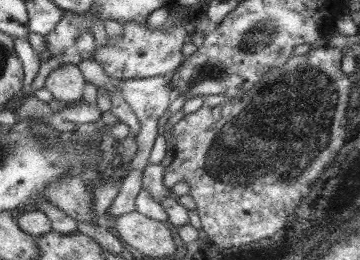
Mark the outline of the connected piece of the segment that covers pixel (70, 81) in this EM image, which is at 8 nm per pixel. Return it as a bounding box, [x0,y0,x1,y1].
[45,64,86,103]

